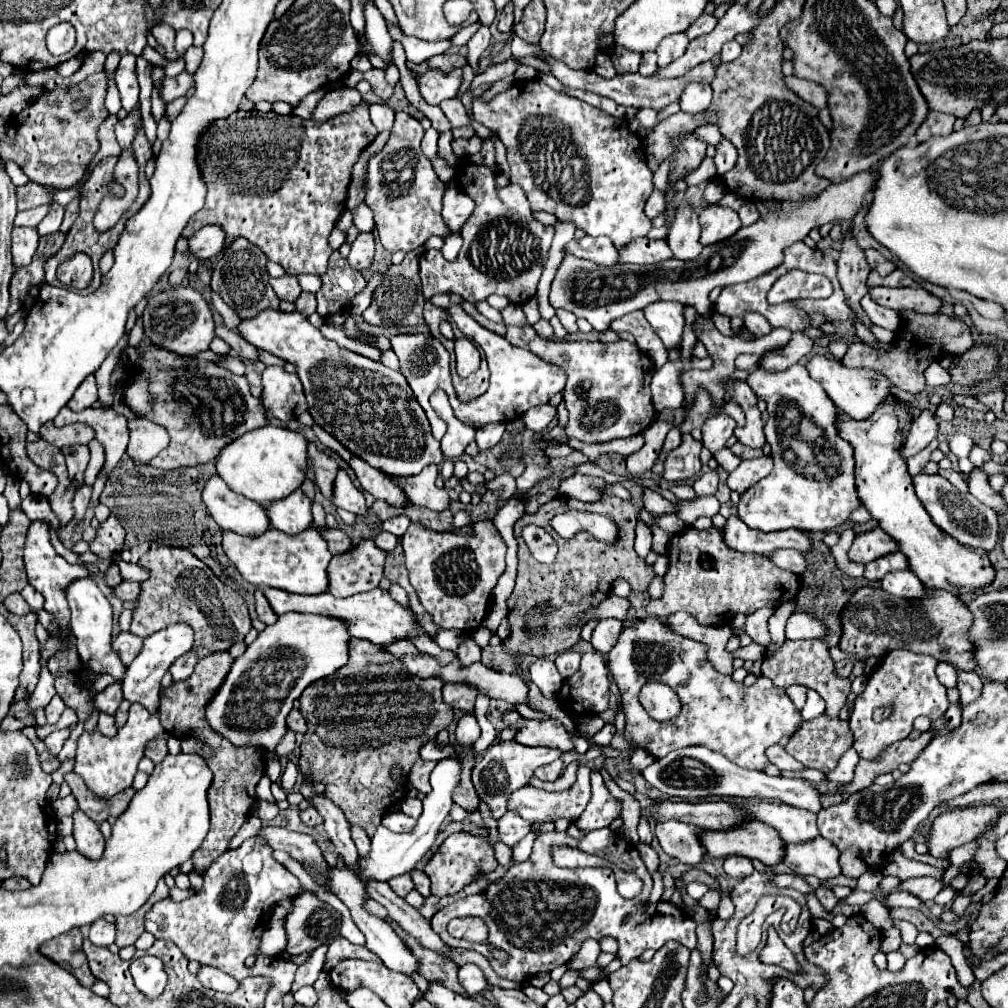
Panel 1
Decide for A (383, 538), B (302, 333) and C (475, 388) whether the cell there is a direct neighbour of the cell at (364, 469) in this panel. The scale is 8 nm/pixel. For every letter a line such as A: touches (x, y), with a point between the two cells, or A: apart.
A: apart
B: touches (351, 451)
C: apart

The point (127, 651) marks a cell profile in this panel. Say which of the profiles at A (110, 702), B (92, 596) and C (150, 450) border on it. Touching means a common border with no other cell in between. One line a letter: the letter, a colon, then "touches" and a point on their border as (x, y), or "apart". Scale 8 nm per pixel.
A: apart
B: touches (117, 653)
C: apart

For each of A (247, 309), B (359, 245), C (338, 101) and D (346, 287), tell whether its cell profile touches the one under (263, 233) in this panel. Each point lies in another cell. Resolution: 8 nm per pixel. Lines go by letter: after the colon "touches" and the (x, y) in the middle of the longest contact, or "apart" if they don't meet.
A: touches (250, 243)
B: apart
C: touches (336, 115)
D: touches (327, 263)

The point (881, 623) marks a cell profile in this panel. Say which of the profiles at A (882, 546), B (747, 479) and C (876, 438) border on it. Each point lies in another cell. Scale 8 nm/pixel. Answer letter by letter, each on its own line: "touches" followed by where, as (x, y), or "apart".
A: apart
B: apart
C: touches (942, 589)

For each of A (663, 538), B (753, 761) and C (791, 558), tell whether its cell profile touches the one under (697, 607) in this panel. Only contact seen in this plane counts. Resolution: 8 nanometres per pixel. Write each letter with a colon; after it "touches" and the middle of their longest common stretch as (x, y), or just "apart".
A: touches (668, 544)
B: touches (654, 616)
C: touches (782, 568)

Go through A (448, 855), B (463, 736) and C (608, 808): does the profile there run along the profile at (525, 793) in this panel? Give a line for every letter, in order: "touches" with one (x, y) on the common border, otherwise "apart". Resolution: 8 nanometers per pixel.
A: apart
B: apart
C: touches (589, 797)

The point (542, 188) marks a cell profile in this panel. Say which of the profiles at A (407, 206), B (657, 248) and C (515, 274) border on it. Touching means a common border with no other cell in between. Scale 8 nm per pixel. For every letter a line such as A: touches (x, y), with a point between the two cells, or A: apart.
A: apart
B: touches (632, 240)
C: touches (521, 188)

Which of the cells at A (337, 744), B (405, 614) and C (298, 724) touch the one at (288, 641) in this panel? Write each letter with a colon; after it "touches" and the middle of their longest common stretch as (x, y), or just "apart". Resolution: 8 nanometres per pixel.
A: touches (331, 673)
B: touches (322, 615)
C: touches (286, 718)

